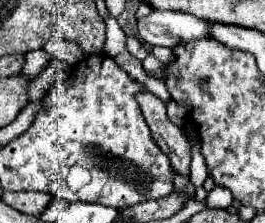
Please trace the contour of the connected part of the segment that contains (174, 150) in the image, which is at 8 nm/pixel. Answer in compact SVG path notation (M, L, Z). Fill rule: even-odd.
M151 92L139 94L137 102L141 106L147 126L151 128L153 140L169 156L173 170L181 176L189 176L191 174L191 170L189 170L191 168L191 144L189 144L189 138L185 136L183 128L175 126L169 120L165 102Z

